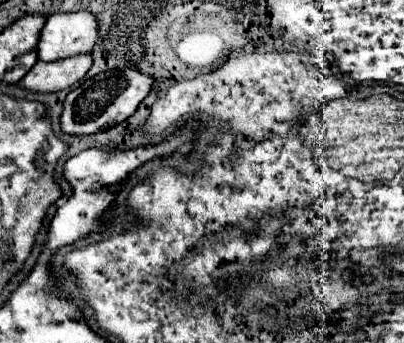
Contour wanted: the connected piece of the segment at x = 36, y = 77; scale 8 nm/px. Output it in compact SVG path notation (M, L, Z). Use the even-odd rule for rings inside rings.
M92 54L70 56L54 62L36 62L32 70L22 78L22 86L34 92L60 92L82 80L92 66Z

